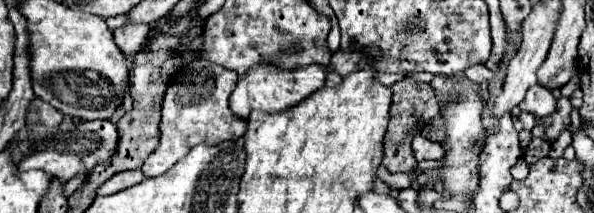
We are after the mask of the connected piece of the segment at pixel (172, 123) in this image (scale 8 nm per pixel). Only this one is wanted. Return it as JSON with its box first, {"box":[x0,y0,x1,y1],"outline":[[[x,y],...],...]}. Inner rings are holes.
{"box":[142,60,246,176],"outline":[[[198,60],[196,64],[192,62],[184,70],[186,80],[174,80],[164,94],[160,144],[142,164],[144,176],[160,176],[168,172],[180,158],[184,158],[194,146],[202,142],[218,144],[224,140],[238,140],[246,132],[246,120],[236,118],[236,114],[232,114],[228,106],[228,96],[236,86],[238,74],[234,70],[226,70],[224,66],[216,66],[206,60]]]}

